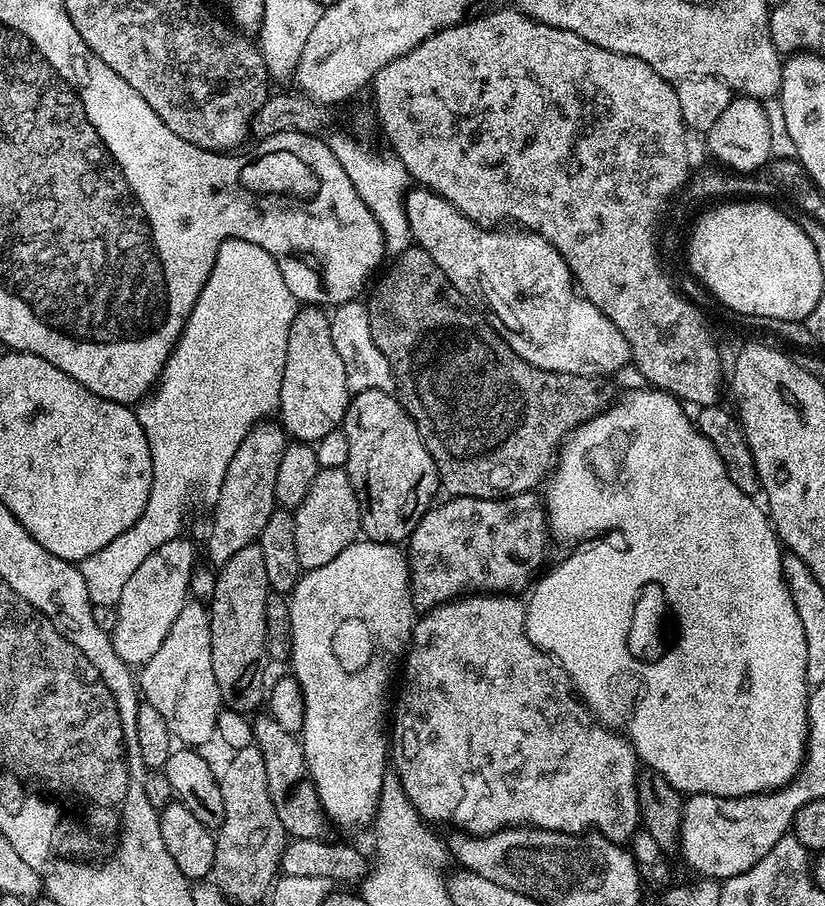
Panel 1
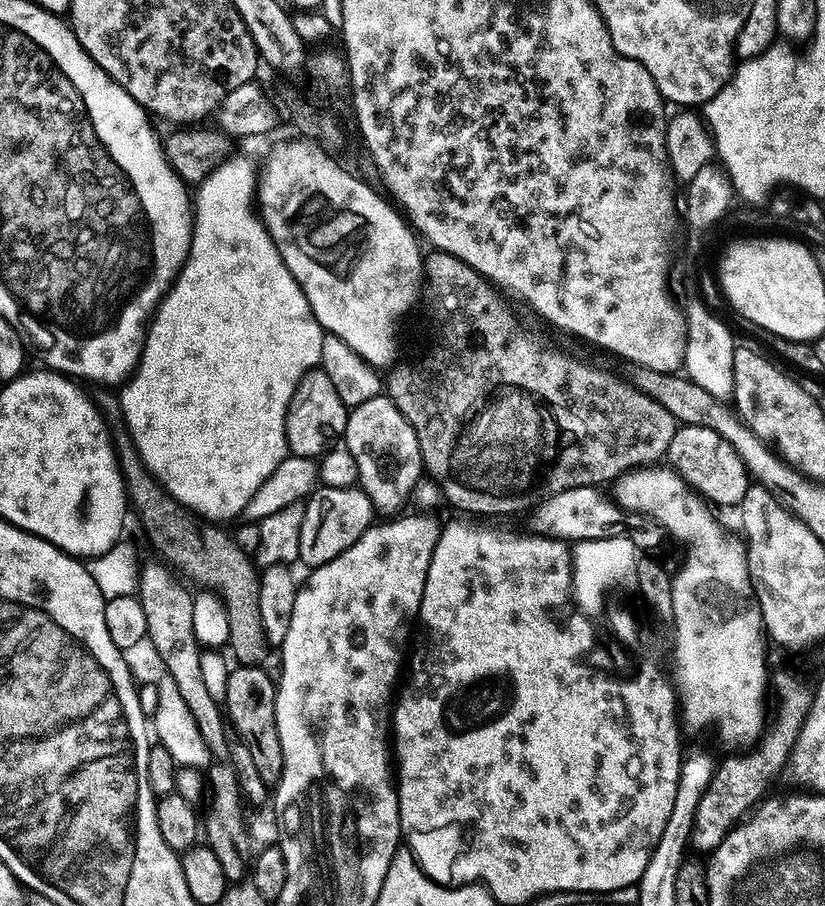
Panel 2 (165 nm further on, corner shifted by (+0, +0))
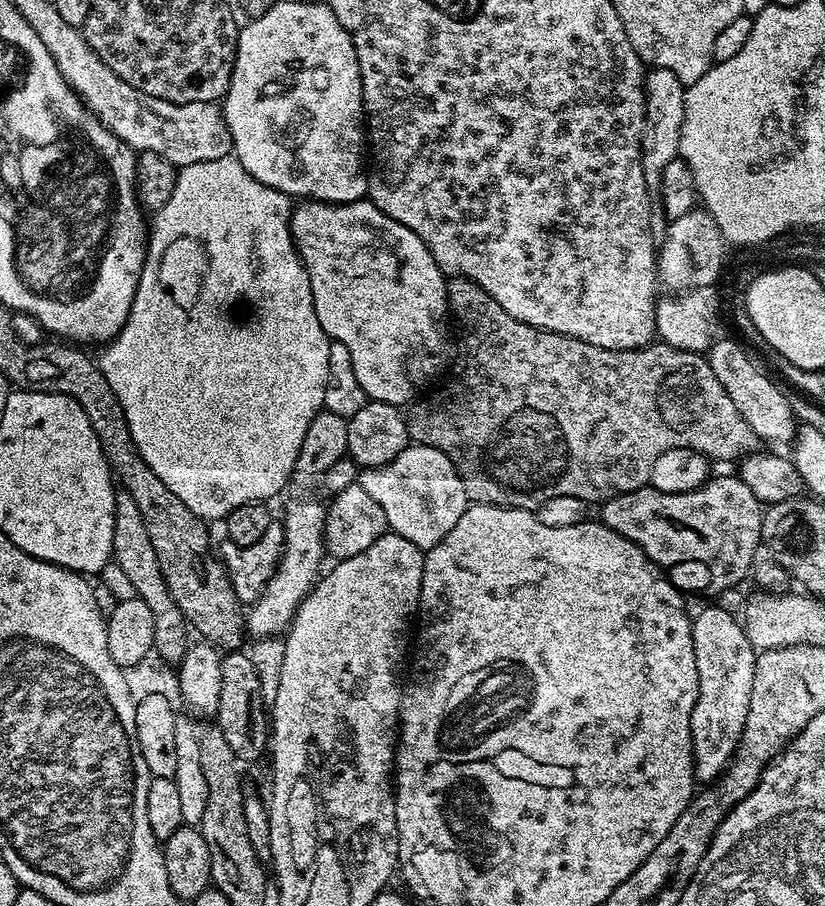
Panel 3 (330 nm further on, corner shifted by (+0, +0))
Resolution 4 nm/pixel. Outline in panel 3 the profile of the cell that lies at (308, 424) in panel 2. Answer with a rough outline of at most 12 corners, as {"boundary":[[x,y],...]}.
{"boundary":[[322,410],[302,438],[284,553],[246,616],[249,637],[291,625],[321,575],[325,505],[310,493],[348,450]]}

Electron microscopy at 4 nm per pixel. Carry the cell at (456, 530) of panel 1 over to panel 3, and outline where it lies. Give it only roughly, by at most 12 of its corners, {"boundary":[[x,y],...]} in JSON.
{"boundary":[[735,475],[645,486],[599,523],[684,594],[749,579],[762,502]]}

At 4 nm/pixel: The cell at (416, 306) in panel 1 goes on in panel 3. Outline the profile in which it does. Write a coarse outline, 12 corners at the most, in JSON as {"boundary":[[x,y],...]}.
{"boundary":[[447,281],[460,376],[407,409],[469,501],[757,449],[707,355],[594,346]]}

